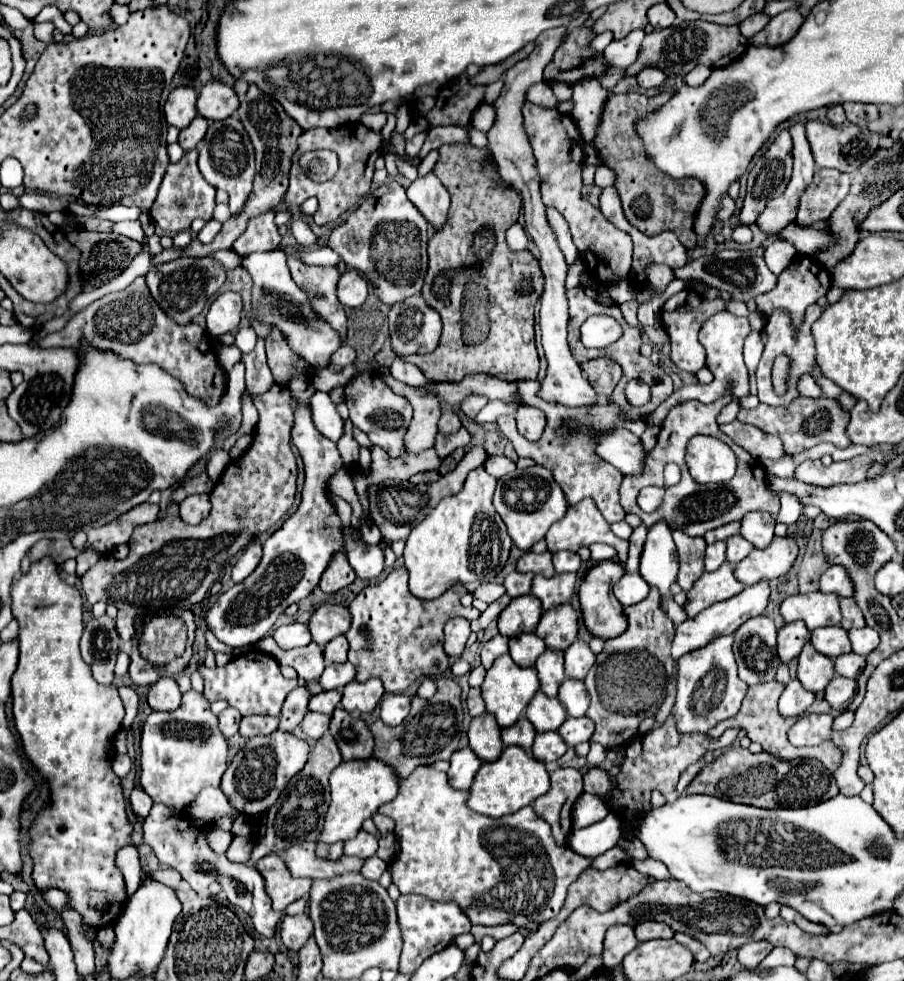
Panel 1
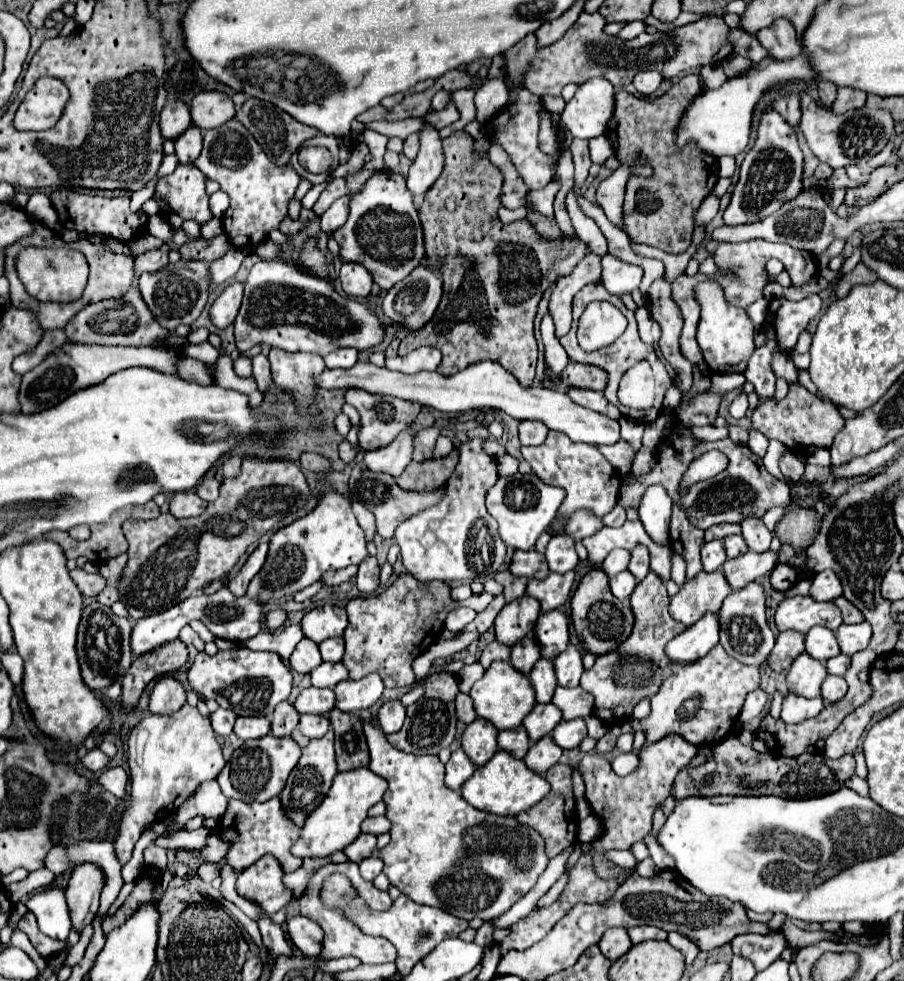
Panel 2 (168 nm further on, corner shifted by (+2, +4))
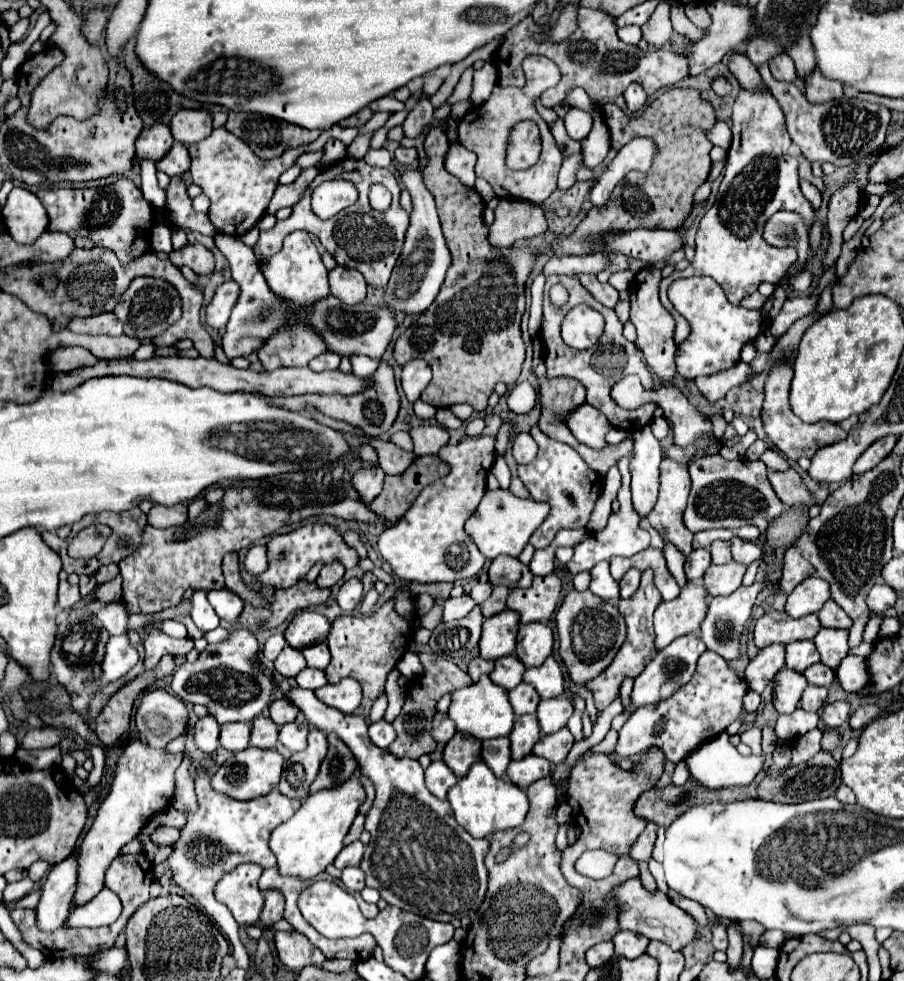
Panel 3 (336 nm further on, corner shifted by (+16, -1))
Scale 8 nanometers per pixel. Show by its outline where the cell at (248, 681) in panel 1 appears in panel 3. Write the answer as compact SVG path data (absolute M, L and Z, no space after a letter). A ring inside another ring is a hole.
M236 630L230 634L230 638L222 644L208 644L206 650L200 654L200 658L194 664L182 664L172 678L172 692L186 704L204 704L208 712L218 720L218 724L224 722L252 722L264 708L268 708L272 692L276 688L274 678L260 674L260 668L256 666L254 658L258 658L258 642L252 630Z

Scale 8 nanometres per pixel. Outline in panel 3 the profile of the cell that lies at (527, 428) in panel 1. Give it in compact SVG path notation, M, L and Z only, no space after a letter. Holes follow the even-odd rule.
M518 432L514 436L514 442L512 442L512 454L516 458L518 464L528 464L536 458L536 452L538 452L538 446L534 442L534 438L528 434L528 432Z

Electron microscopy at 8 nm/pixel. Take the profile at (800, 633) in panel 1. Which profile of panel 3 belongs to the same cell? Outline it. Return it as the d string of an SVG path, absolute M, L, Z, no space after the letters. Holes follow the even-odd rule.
M772 644L760 650L758 656L750 660L746 668L746 682L750 684L752 690L762 694L762 690L774 680L776 672L784 668L784 654L786 654L786 646Z

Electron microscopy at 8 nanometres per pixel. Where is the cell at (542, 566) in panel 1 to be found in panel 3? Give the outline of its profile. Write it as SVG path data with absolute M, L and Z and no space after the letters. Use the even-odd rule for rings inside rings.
M500 556L494 558L488 570L490 582L498 586L508 586L508 588L528 588L532 584L532 572L528 566L524 566L518 558L512 556Z

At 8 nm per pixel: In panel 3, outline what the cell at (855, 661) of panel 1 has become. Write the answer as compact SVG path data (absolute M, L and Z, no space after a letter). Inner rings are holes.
M816 662L816 664L812 664L812 666L808 666L804 670L804 676L806 676L808 684L826 686L828 688L832 684L832 680L834 680L834 670L828 668L828 666L824 666L822 662Z

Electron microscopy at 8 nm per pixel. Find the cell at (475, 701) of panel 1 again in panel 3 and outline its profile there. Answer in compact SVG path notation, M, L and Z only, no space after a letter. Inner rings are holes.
M438 712L434 716L434 726L432 726L432 736L436 742L448 742L456 734L456 726L452 720L448 720L446 712Z

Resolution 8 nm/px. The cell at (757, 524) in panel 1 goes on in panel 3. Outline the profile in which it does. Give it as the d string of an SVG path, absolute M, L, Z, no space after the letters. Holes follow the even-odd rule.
M734 536L734 538L730 540L730 546L732 546L732 556L734 556L734 560L740 562L740 564L746 564L746 566L748 566L750 562L754 562L756 558L762 556L762 550L760 550L760 546L758 546L756 542L742 540L742 538L738 538L738 536Z

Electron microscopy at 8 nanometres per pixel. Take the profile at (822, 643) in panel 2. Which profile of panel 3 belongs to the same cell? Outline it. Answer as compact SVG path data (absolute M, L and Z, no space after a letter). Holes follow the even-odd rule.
M808 640L808 642L790 642L786 646L786 666L788 668L792 668L796 672L804 672L814 662L820 662L820 654L818 654L812 640Z

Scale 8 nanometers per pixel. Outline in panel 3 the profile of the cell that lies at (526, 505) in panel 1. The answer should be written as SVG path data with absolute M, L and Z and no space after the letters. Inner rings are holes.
M504 488L486 490L476 512L466 522L466 532L472 536L472 540L488 560L494 560L500 554L518 558L524 546L528 544L530 536L534 534L534 530L548 516L548 510L550 506L546 502L536 502L532 498L518 498Z

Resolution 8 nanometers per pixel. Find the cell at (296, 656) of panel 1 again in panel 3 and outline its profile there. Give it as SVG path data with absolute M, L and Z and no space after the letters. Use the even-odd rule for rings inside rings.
M284 646L284 650L278 654L278 658L274 660L274 668L278 674L282 674L284 678L292 678L296 676L300 670L306 668L306 658L302 656L302 652L294 650L292 646Z

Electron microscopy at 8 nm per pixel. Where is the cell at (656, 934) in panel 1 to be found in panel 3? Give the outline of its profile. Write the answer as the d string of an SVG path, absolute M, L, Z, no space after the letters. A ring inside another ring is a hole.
M618 932L614 938L614 948L618 956L626 956L626 958L638 958L640 954L646 952L648 948L648 938L640 936L640 934L632 934L632 932Z

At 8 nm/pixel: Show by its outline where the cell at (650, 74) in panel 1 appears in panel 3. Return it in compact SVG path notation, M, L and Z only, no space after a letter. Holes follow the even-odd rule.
M632 82L632 86L628 86L626 92L624 92L624 100L628 104L628 110L636 112L636 110L640 110L646 104L648 96L644 94L644 90L640 86L636 86L636 82Z

